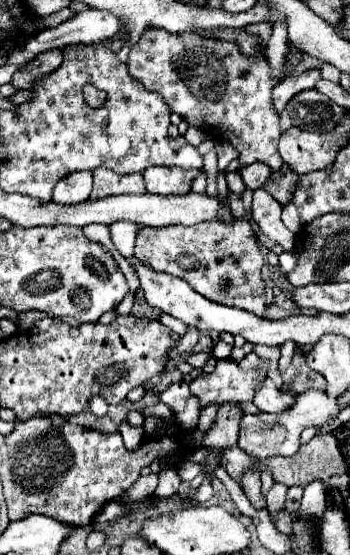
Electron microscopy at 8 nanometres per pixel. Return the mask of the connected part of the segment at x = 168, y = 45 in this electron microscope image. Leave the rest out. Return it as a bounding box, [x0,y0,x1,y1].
[128,28,282,172]

